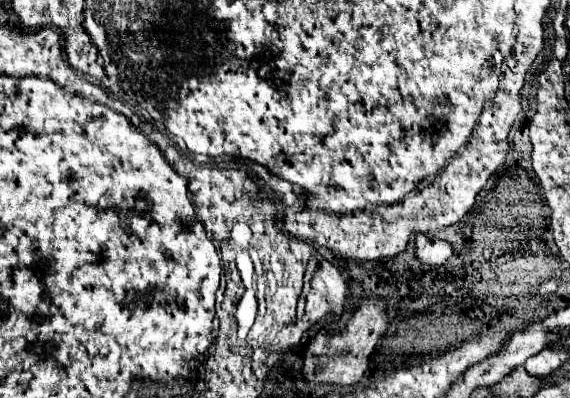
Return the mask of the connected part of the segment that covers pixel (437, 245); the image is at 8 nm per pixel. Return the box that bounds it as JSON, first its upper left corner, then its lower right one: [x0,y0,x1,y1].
[416,234,454,266]

